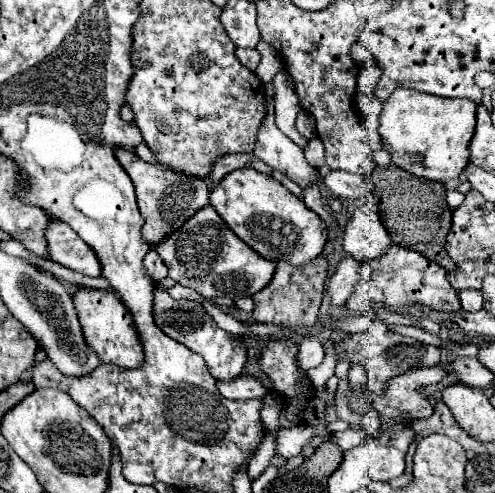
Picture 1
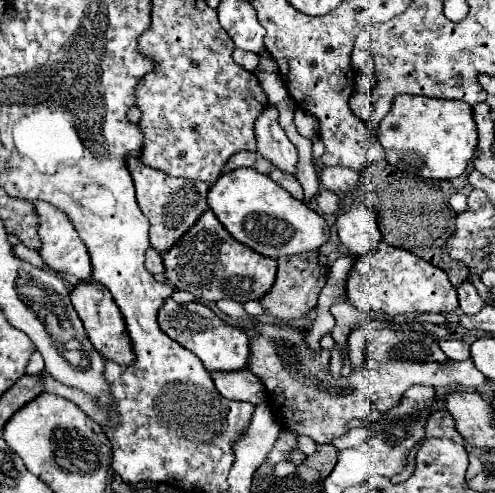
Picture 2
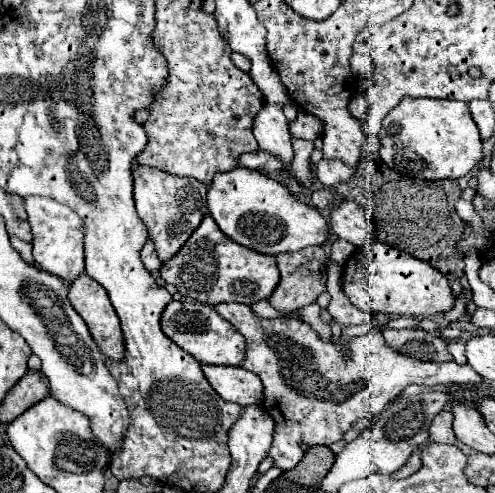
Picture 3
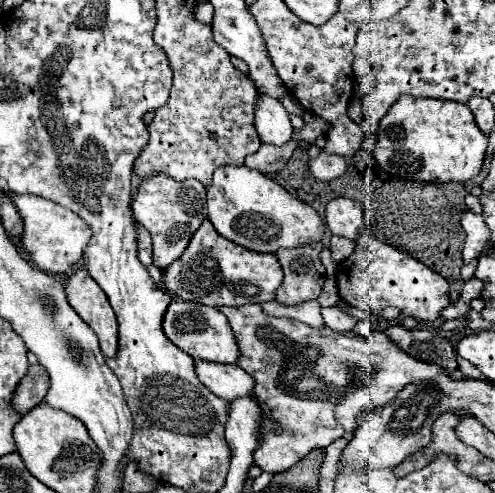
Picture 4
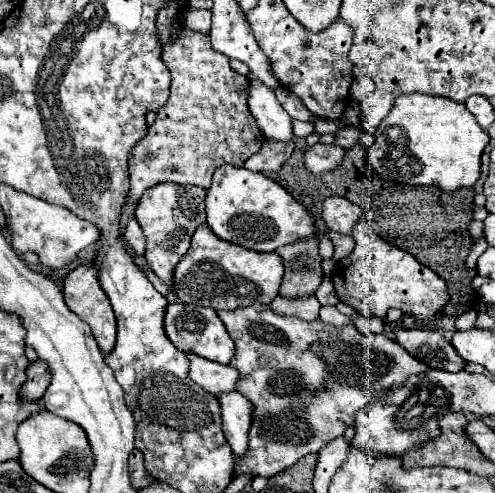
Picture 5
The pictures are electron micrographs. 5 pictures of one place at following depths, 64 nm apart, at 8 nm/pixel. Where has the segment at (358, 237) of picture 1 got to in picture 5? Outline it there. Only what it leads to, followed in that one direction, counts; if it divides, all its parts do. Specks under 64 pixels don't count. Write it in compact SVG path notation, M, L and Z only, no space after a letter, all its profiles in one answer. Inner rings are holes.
M330 196L324 200L324 206L322 206L322 220L326 222L328 230L340 232L340 234L350 234L360 214L362 214L360 206L352 204L348 198L342 198L342 196Z

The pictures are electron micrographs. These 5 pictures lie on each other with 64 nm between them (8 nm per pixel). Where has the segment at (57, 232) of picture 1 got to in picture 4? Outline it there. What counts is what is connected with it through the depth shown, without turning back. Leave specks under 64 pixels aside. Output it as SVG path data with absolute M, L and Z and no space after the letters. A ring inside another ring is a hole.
M12 192L6 194L12 198L12 202L16 202L16 208L24 218L24 234L20 242L30 252L32 262L36 262L36 266L48 274L70 274L74 266L80 262L82 252L88 244L88 236L92 234L88 224L84 224L84 220L76 216L72 210L52 200L40 196L16 196Z

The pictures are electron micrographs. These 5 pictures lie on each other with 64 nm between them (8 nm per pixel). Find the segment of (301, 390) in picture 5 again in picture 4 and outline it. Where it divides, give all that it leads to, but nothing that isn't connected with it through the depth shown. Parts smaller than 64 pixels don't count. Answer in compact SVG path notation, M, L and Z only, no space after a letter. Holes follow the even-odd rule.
M258 304L222 306L218 310L228 318L240 344L242 354L238 358L238 366L256 376L256 400L264 412L264 428L262 444L254 452L254 462L262 466L264 472L284 472L310 450L326 448L334 440L342 438L344 432L354 432L362 414L374 412L376 408L388 404L404 386L412 382L432 382L442 374L452 380L470 378L460 370L446 370L438 364L422 362L404 354L400 348L396 348L396 344L392 344L392 340L388 340L384 332L376 332L376 338L364 338L356 332L338 334L328 328L314 330L312 326L292 318L268 316Z

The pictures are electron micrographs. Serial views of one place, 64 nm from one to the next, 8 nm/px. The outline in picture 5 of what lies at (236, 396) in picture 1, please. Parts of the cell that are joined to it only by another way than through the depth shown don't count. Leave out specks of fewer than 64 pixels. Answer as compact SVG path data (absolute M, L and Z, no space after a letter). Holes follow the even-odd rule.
M188 354L188 360L190 360L190 378L198 386L202 386L206 392L220 396L220 394L236 390L236 384L240 380L240 372L236 372L236 368L228 364L204 360L192 354Z

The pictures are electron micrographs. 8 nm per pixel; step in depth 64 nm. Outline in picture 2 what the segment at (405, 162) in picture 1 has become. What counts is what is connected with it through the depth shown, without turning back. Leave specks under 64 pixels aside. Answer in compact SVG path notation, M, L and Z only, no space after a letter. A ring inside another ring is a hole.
M398 94L392 102L390 112L380 120L380 144L386 150L386 160L410 174L416 174L420 178L432 178L432 180L452 180L458 178L468 164L472 162L472 156L476 152L476 122L472 118L472 106L464 104L464 100L440 100L440 98L426 98L416 94Z

